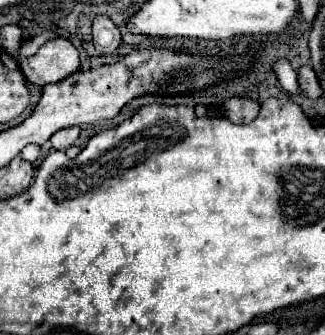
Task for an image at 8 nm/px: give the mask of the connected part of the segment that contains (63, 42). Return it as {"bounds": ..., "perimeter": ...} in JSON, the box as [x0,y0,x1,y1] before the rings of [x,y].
{"bounds":[17,37,79,87],"perimeter":[[[57,37],[47,41],[35,55],[17,57],[17,63],[27,83],[43,87],[79,71],[79,53],[69,39]]]}

